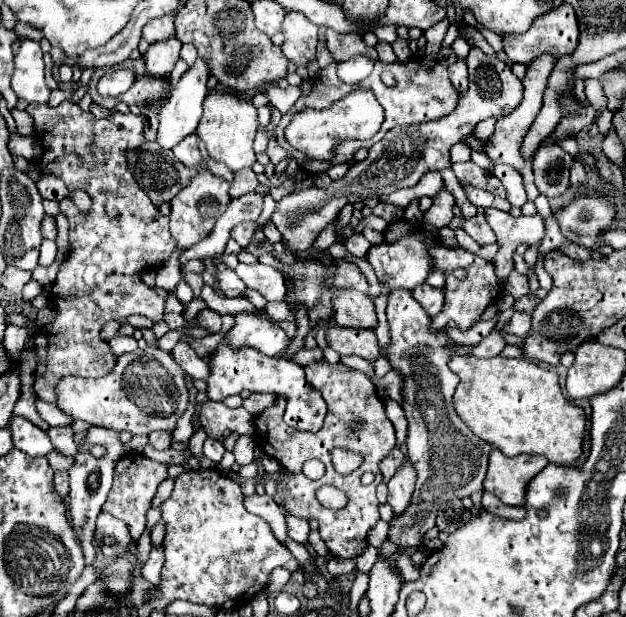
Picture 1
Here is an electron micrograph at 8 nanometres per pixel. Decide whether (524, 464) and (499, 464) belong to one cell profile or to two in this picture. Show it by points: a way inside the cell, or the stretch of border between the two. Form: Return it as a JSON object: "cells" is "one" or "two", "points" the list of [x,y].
{"cells":"one","points":[[512,467]]}

